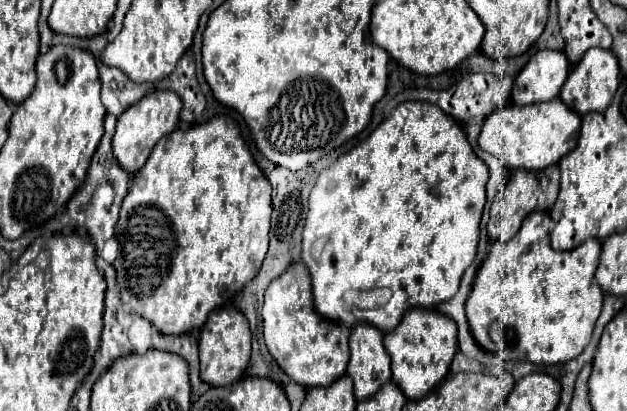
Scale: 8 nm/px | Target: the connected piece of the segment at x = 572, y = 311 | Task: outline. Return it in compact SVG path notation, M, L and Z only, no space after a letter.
M534 211L522 223L520 231L506 243L494 243L490 255L476 273L470 297L466 299L466 315L470 331L478 345L506 361L530 361L534 365L566 363L590 343L596 319L602 309L604 293L594 283L594 273L600 261L602 241L584 241L568 251L554 251L550 245L552 219L544 211Z

